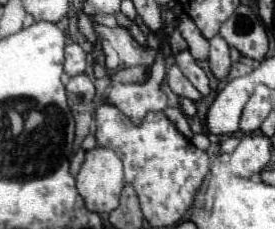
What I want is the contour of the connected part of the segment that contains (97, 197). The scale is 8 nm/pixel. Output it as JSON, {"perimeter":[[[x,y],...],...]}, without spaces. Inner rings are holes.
{"perimeter":[[[109,148],[87,150],[85,162],[77,174],[77,192],[91,212],[111,212],[119,204],[123,188],[123,166]]]}

